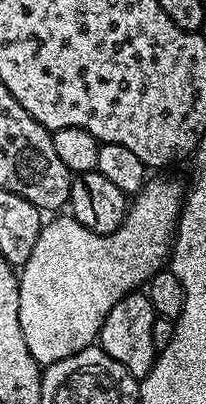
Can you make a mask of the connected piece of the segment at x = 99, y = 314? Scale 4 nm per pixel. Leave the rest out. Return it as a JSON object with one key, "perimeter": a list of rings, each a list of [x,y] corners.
{"perimeter":[[[163,175],[152,176],[144,182],[130,202],[122,227],[109,235],[81,227],[81,223],[70,215],[59,217],[56,221],[48,220],[37,235],[33,255],[29,255],[21,267],[18,279],[21,335],[25,335],[25,347],[29,347],[29,355],[33,355],[39,366],[46,367],[61,359],[69,359],[69,355],[77,355],[77,351],[96,344],[109,311],[113,311],[121,299],[146,286],[152,275],[168,264],[175,229],[179,226],[179,212],[183,210],[185,189],[173,178],[159,176]]]}

